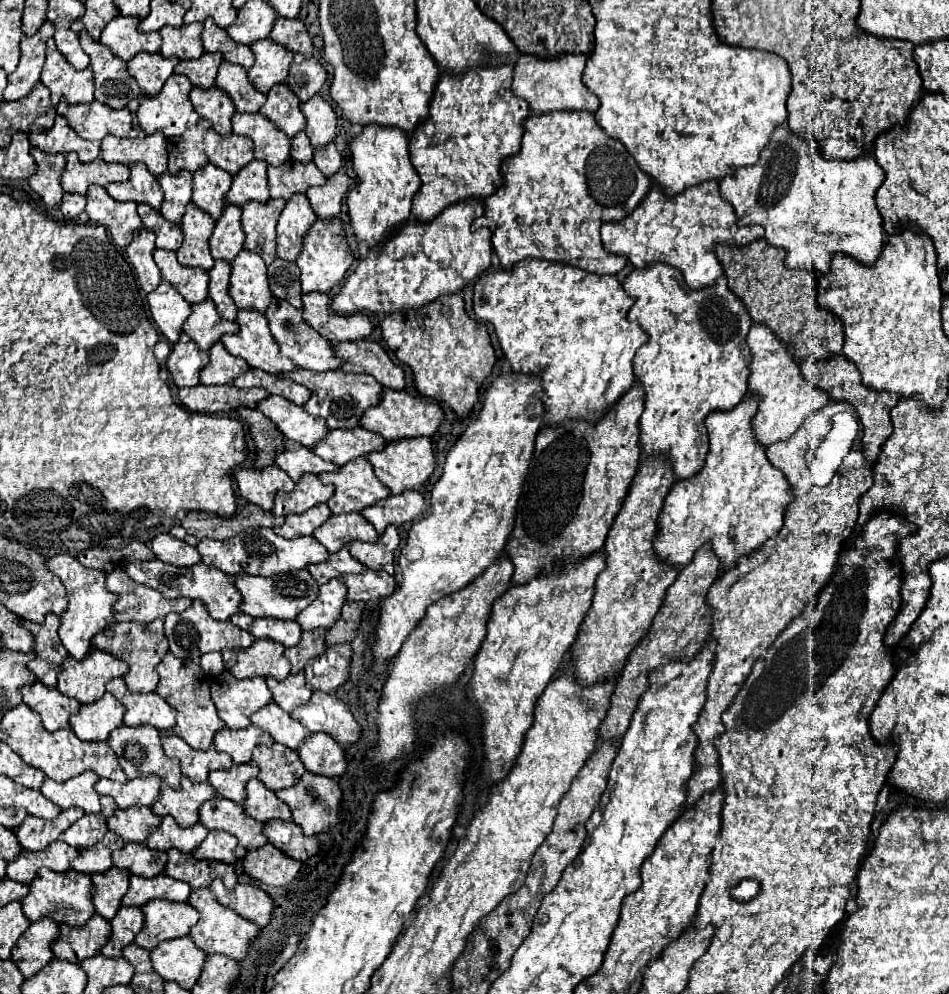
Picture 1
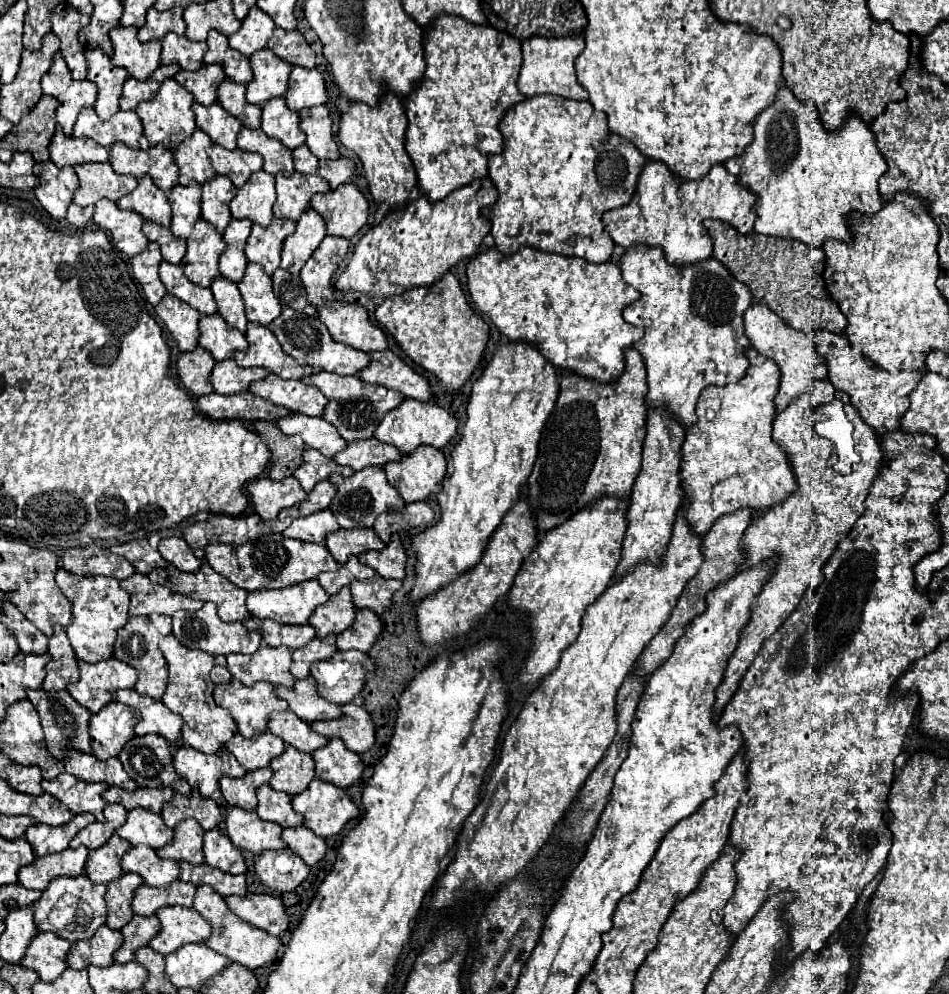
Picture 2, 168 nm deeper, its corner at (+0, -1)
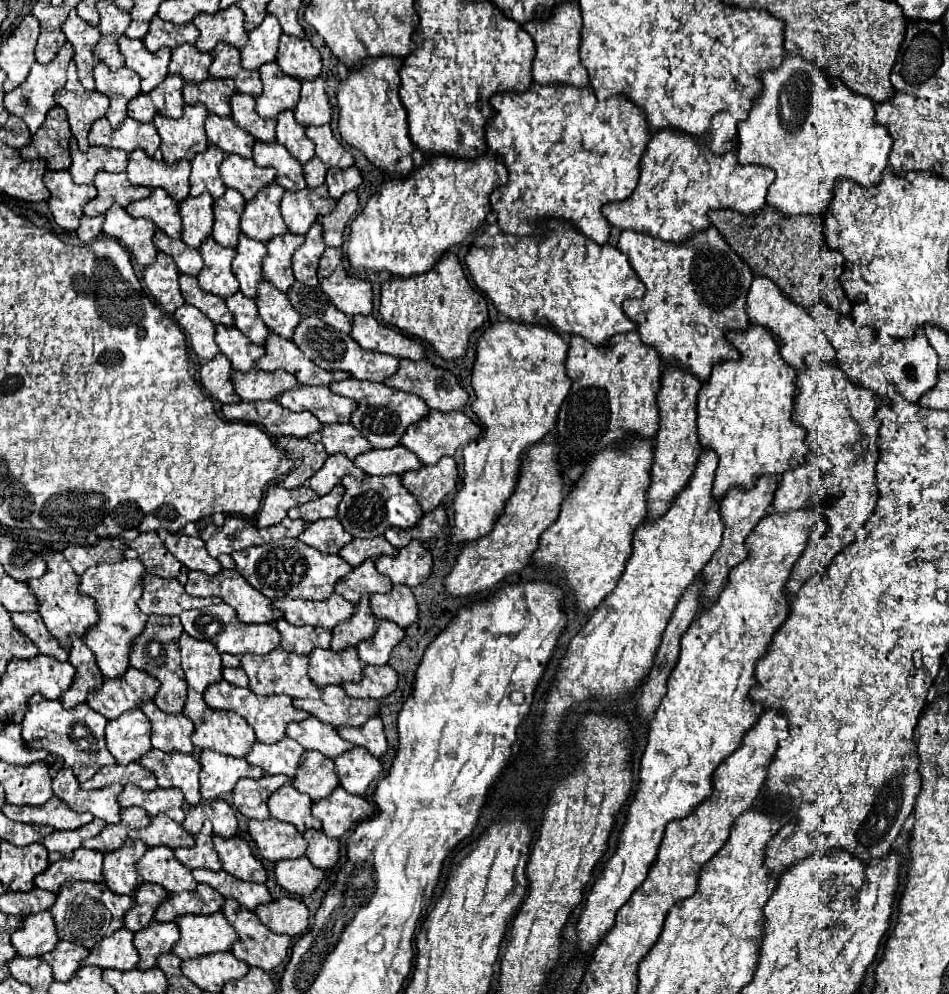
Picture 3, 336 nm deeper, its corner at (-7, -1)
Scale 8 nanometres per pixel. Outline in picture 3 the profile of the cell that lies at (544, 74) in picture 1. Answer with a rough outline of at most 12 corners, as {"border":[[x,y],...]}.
{"border":[[575,1],[523,25],[535,41],[533,83],[589,85]]}

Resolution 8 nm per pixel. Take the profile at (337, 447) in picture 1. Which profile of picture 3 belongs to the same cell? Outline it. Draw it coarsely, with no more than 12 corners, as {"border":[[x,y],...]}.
{"border":[[403,445],[369,449],[353,463],[367,475],[403,475],[421,467]]}

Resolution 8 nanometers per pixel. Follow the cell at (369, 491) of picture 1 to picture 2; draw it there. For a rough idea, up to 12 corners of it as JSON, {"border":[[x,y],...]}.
{"border":[[382,467],[334,473],[330,511],[344,529],[372,527],[406,501]]}

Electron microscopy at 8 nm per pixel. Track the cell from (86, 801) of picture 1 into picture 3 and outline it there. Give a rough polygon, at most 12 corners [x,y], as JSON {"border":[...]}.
{"border":[[59,769],[53,793],[73,811],[117,823],[121,785],[87,791]]}

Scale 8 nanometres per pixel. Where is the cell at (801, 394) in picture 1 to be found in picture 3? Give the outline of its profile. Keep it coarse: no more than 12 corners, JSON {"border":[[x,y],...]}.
{"border":[[753,279],[747,315],[777,339],[783,361],[801,371],[835,349],[807,309],[771,279]]}

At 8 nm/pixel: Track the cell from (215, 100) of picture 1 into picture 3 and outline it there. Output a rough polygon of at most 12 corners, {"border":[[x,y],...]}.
{"border":[[211,113],[209,141],[223,153],[251,157],[255,137],[231,117]]}

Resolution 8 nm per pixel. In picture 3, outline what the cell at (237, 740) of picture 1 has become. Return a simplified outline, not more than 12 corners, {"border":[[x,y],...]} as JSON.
{"border":[[285,737],[253,743],[247,761],[267,775],[295,777],[303,747]]}

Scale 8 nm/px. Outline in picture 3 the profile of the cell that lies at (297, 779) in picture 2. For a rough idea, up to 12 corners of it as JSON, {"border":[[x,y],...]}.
{"border":[[305,751],[291,785],[317,801],[339,785],[331,759]]}

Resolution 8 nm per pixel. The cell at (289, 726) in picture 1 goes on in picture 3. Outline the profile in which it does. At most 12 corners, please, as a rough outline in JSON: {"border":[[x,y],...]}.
{"border":[[307,717],[287,737],[329,759],[353,747],[335,727]]}

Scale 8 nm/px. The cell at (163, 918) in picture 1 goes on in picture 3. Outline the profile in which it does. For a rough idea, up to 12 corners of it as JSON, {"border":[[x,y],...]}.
{"border":[[223,913],[177,917],[181,959],[229,951],[237,941]]}

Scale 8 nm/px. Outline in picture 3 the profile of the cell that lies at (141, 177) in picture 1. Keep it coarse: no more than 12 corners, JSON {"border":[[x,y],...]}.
{"border":[[165,189],[125,207],[169,237],[181,235],[177,201]]}

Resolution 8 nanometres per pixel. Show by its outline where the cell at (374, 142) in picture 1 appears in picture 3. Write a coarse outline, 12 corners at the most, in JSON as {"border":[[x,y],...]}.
{"border":[[397,57],[337,87],[339,135],[393,179],[415,151]]}

